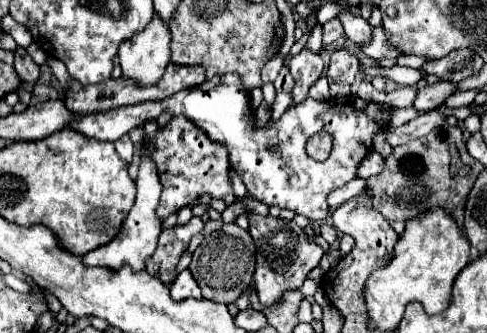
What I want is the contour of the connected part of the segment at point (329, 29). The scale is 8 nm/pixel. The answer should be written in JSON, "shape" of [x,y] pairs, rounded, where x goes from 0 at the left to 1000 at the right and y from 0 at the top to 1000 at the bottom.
{"shape":[[[680,57],[676,69],[663,75],[663,135],[688,129],[700,111],[704,111],[704,81],[700,81],[696,57]]]}

